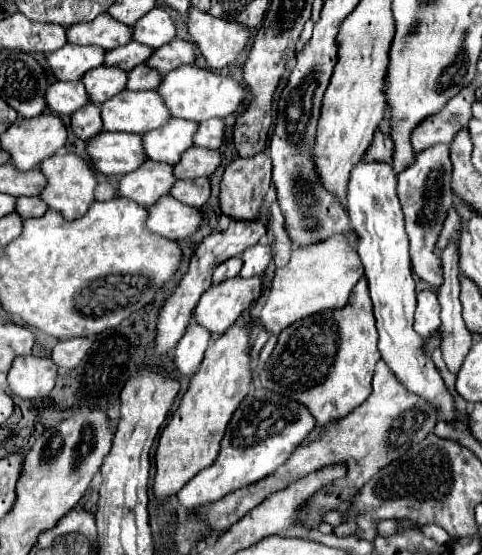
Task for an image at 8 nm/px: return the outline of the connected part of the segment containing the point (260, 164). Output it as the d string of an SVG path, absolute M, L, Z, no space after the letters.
M266 151L256 153L250 159L234 159L226 171L224 179L220 183L220 205L222 211L228 213L230 217L240 217L240 219L254 219L262 207L264 195L270 187L270 173L272 173L272 163Z

